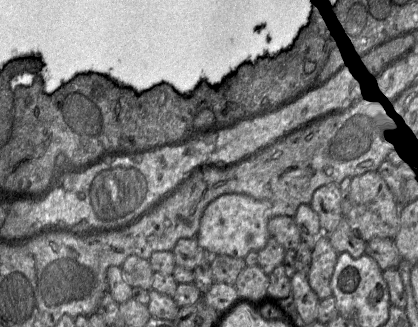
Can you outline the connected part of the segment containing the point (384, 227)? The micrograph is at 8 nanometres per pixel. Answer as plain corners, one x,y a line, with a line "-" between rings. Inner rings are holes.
366,172
352,178
348,196
343,196
342,216
338,227
328,235
329,240
336,252
347,252
354,258
359,258
365,254
369,241
374,238
394,239
399,228
400,206
397,206
391,191
384,183
378,172

